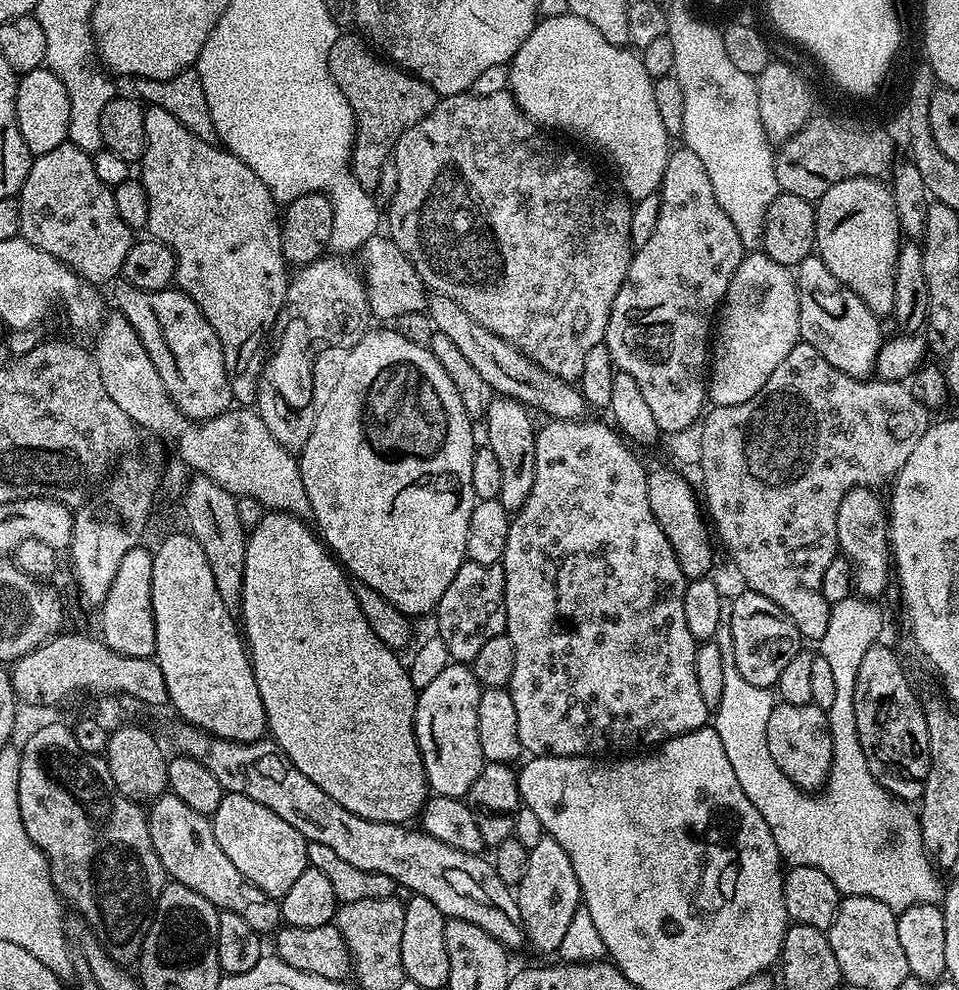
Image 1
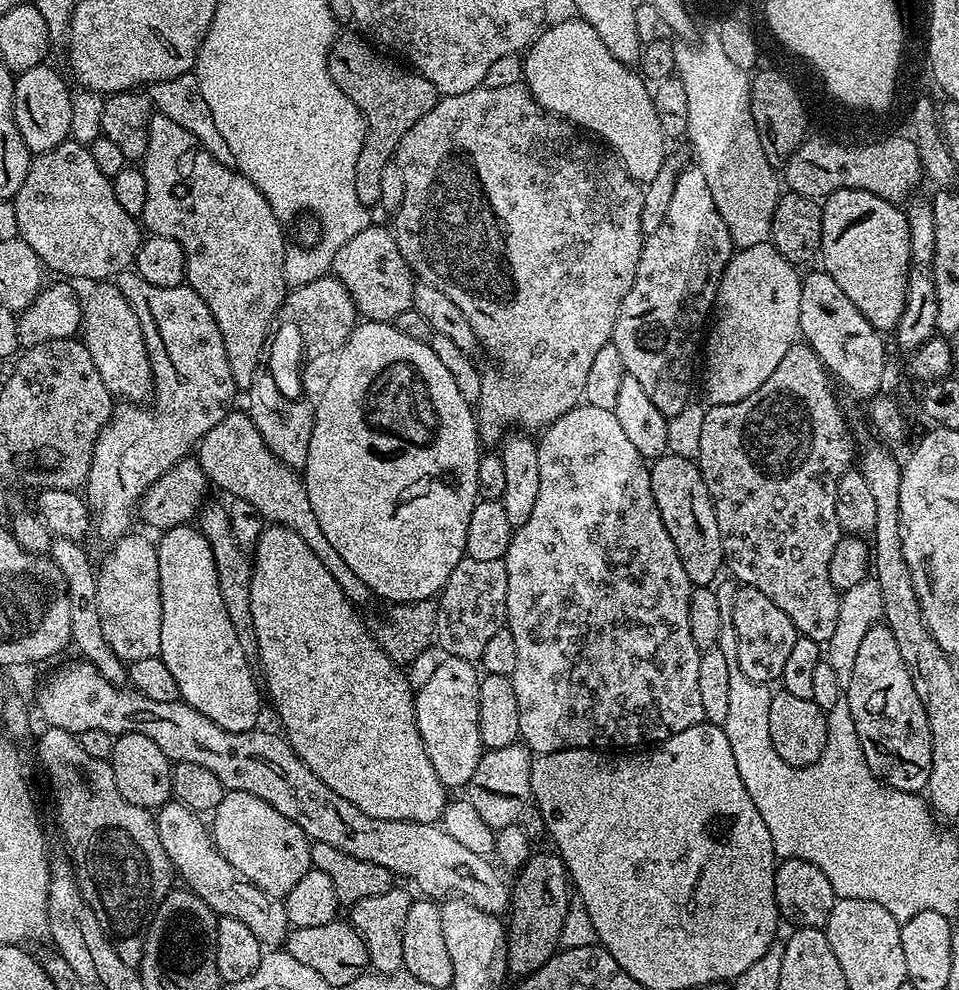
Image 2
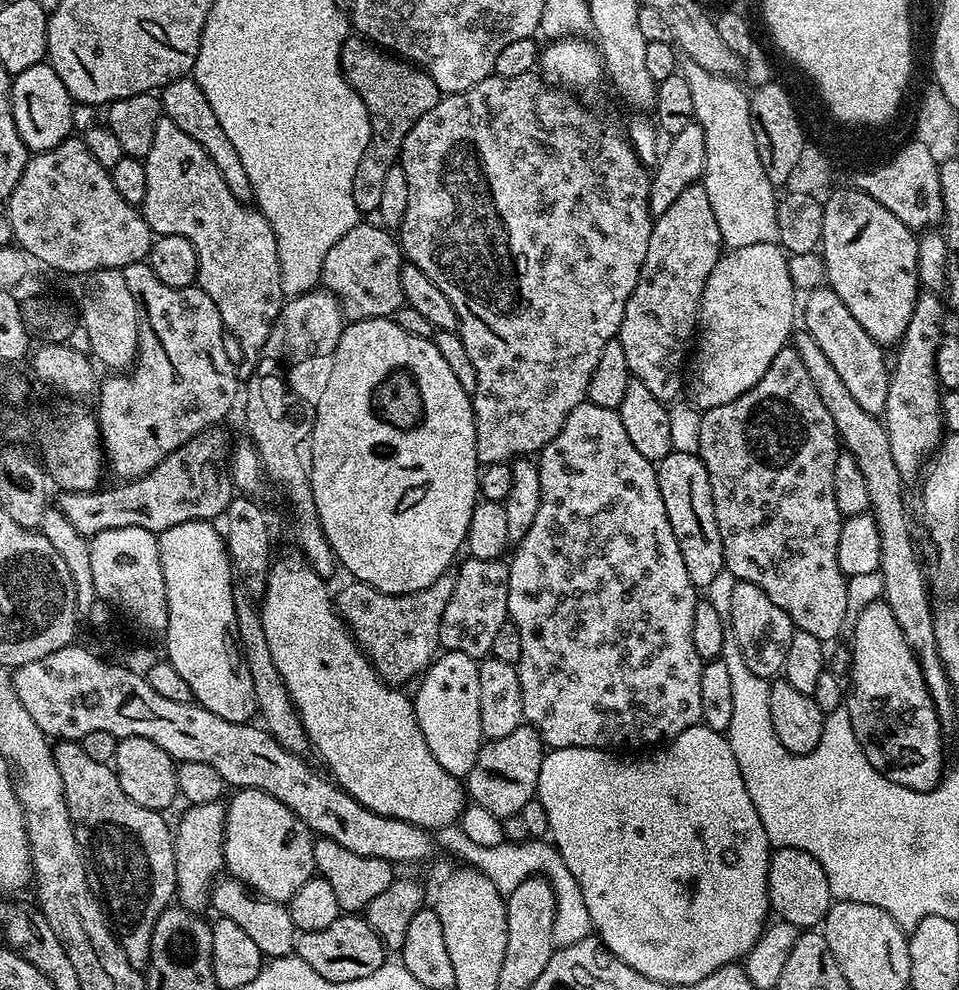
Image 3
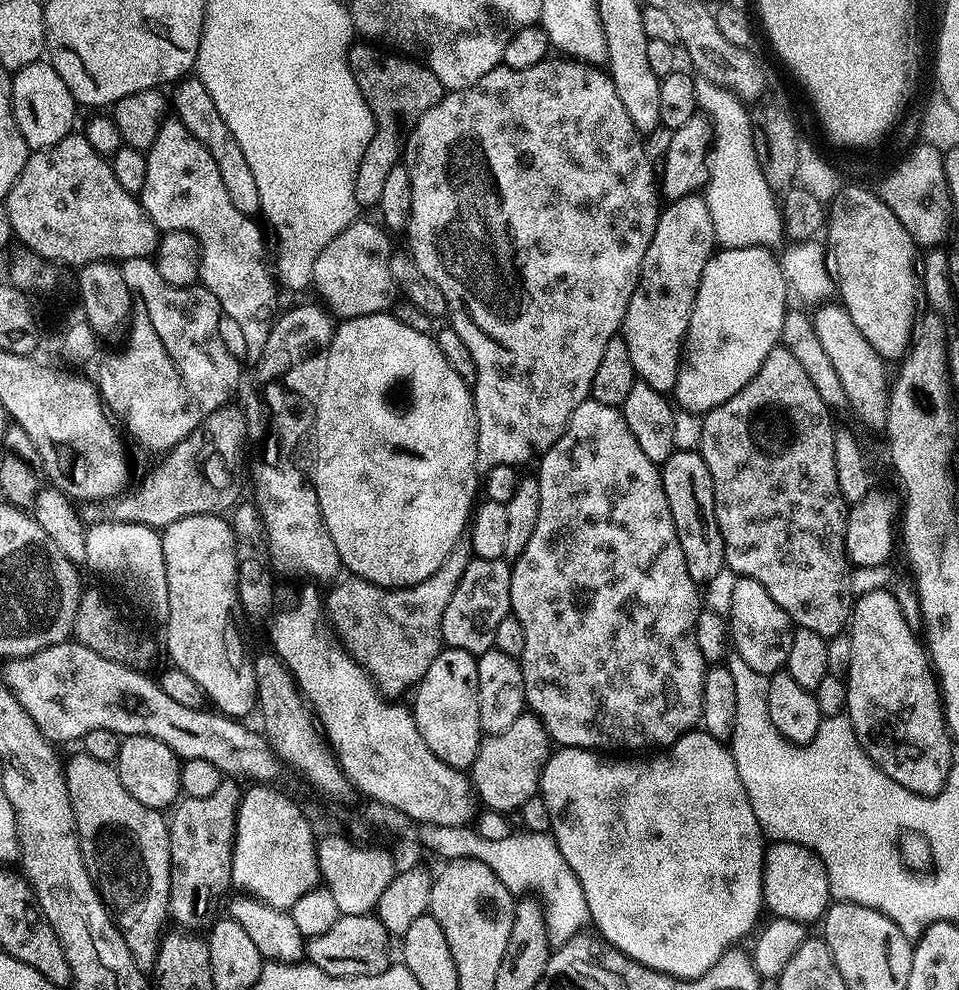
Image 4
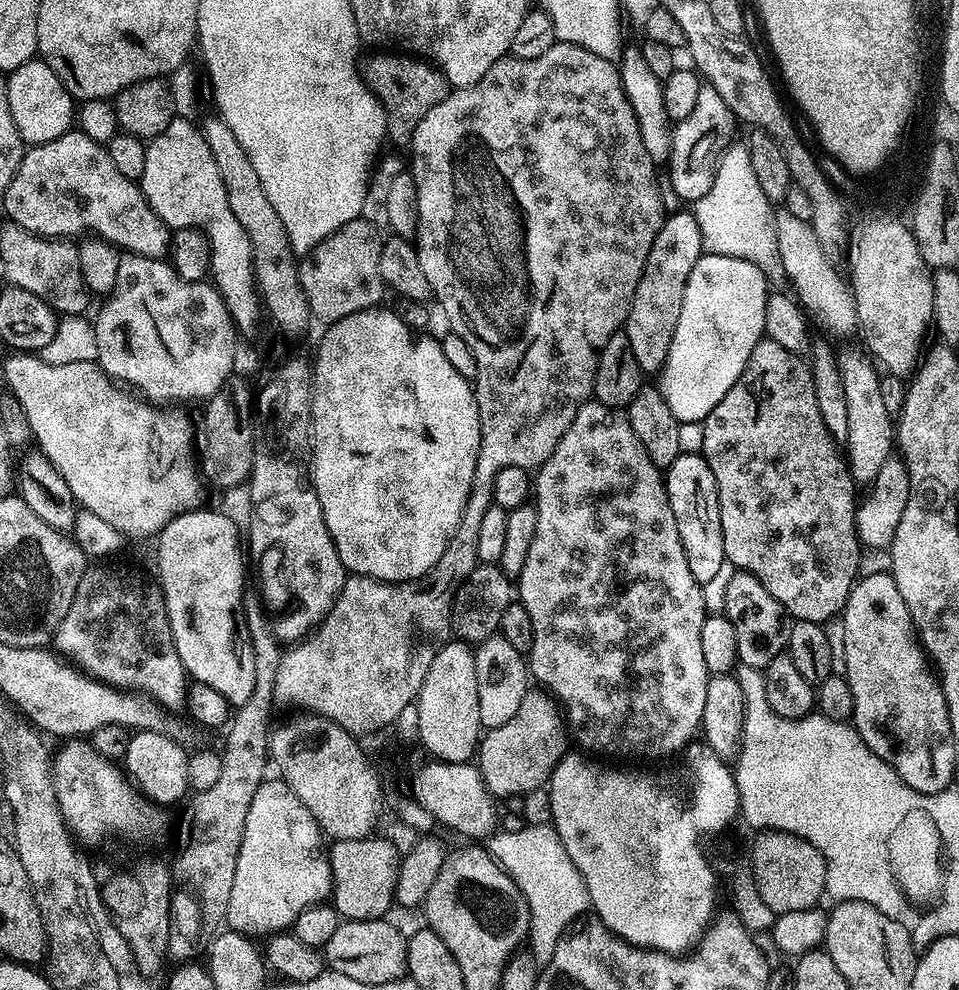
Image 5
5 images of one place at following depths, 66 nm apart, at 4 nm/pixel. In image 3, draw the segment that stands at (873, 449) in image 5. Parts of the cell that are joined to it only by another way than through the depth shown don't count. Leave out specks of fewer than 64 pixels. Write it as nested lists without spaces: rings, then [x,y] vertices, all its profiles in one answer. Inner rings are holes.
[[[827,286],[813,288],[807,293],[808,301],[802,304],[803,327],[818,342],[822,354],[830,358],[830,366],[838,370],[842,383],[850,389],[850,395],[862,410],[870,415],[879,417],[886,406],[886,394],[888,393],[888,377],[890,373],[886,370],[883,356],[885,349],[862,326],[850,310],[846,310],[846,302],[834,294],[834,290]]]

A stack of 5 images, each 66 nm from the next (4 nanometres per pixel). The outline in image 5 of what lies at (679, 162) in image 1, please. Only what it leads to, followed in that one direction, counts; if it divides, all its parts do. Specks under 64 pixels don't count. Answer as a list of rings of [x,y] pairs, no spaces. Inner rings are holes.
[[[691,211],[665,215],[662,230],[650,246],[642,278],[638,278],[638,290],[634,290],[634,302],[628,311],[623,332],[627,334],[630,350],[638,362],[641,372],[659,374],[670,354],[670,342],[674,338],[674,326],[678,326],[678,314],[682,310],[682,298],[690,270],[704,252],[702,230]]]

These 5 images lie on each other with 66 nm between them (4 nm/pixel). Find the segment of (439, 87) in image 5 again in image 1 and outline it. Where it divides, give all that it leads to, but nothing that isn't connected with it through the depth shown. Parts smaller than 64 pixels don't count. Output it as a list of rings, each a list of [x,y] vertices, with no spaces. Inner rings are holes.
[[[337,35],[334,46],[330,46],[328,69],[338,90],[342,90],[346,102],[350,102],[356,120],[356,139],[350,161],[352,172],[359,184],[376,186],[383,166],[393,159],[398,138],[434,110],[438,97],[426,82],[381,58],[361,40],[356,36]]]

